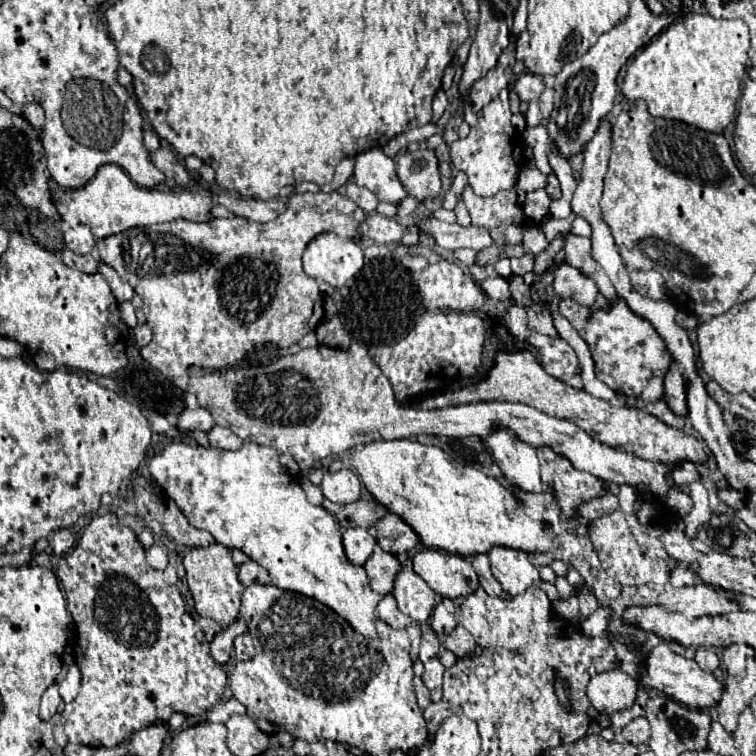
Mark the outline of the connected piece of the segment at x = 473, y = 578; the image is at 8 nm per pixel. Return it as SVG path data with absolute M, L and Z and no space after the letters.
M422 548L414 556L414 572L444 598L468 596L478 588L478 576L464 556L440 552L436 548Z

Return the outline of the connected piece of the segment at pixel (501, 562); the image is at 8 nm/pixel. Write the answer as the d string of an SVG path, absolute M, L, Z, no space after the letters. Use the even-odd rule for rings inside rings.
M498 546L492 548L488 556L492 564L492 574L498 578L498 582L510 596L522 594L530 586L540 582L538 568L530 562L526 552Z

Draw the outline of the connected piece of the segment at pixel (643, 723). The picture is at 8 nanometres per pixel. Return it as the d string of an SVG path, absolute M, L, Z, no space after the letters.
M634 718L626 728L622 728L622 736L632 744L646 744L650 738L650 726L646 718Z

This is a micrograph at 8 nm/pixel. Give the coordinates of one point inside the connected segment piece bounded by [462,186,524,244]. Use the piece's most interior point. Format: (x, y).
(495, 213)

